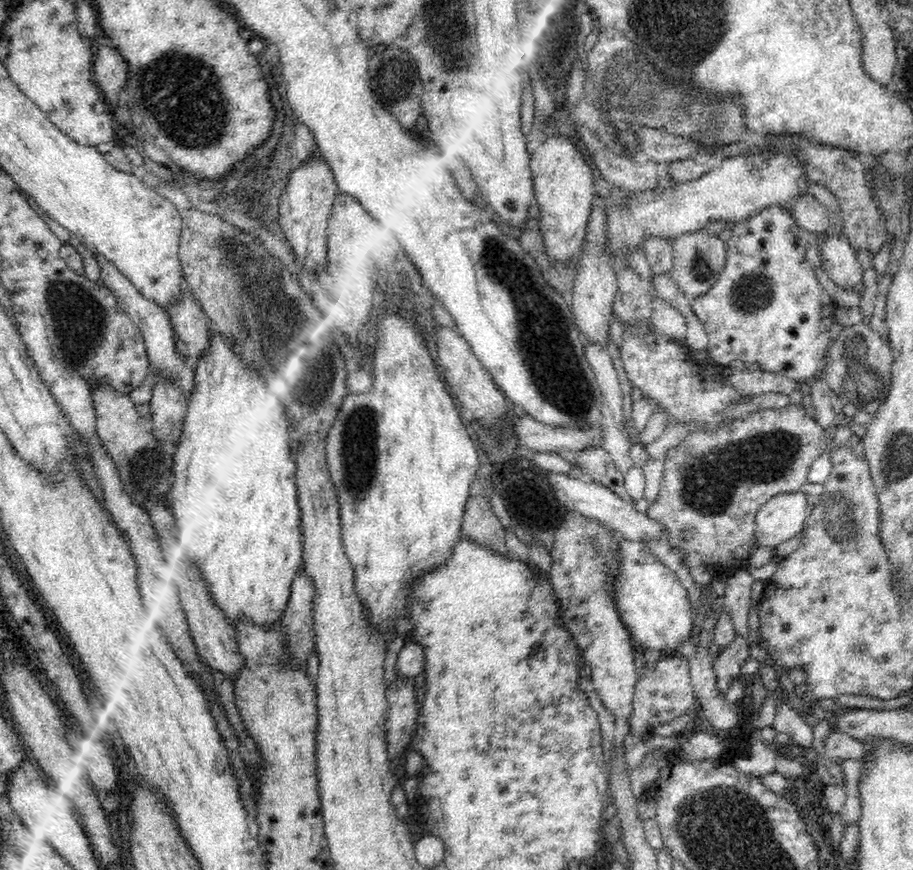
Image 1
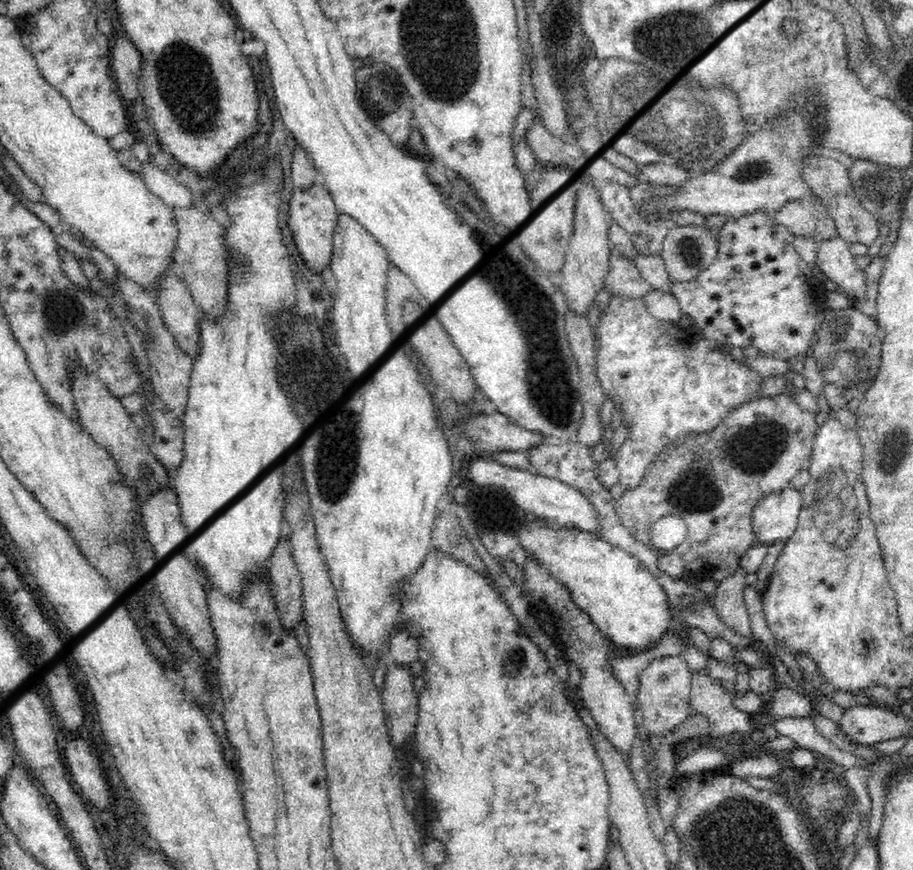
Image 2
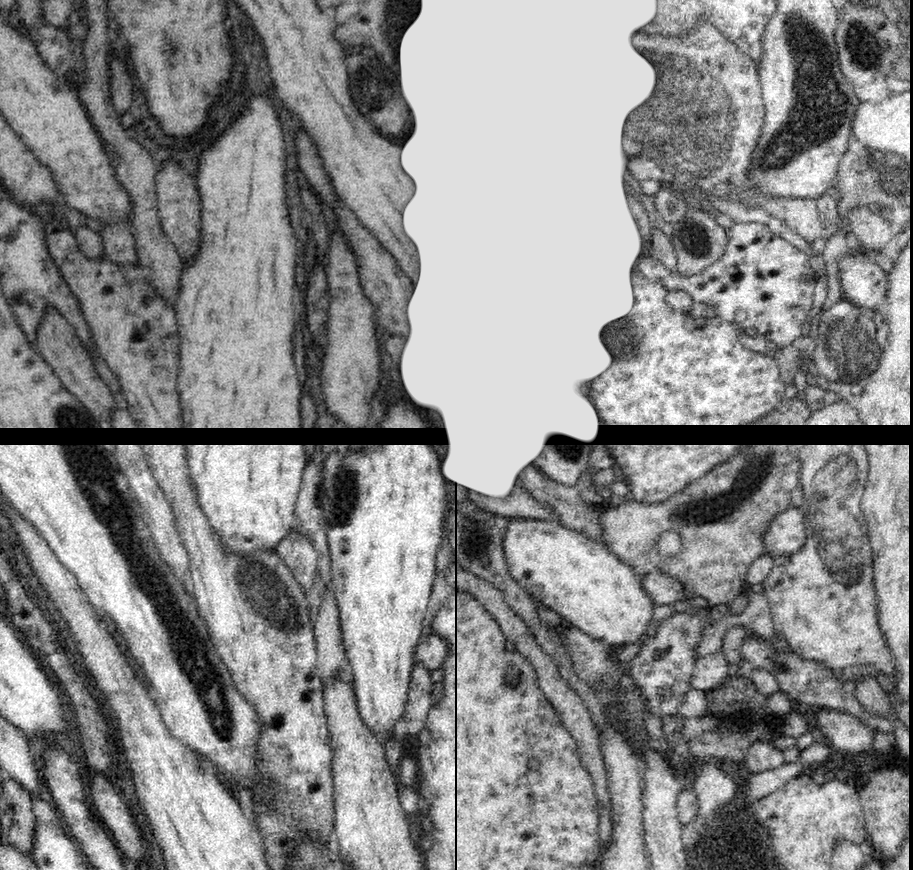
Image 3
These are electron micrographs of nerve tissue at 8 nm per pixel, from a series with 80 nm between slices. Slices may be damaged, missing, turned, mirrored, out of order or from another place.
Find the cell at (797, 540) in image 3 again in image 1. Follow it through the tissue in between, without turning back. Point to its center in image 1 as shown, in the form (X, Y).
(784, 516)

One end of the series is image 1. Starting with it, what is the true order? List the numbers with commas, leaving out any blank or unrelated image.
1, 2, 3

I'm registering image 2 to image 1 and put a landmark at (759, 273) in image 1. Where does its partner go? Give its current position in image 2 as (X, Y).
(747, 263)

